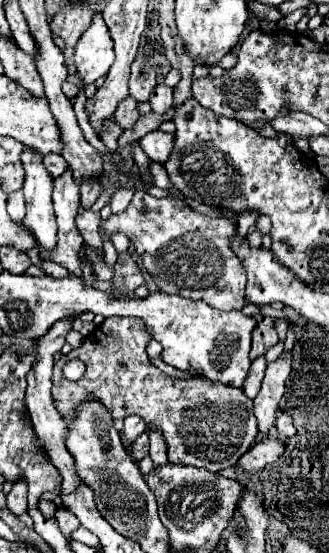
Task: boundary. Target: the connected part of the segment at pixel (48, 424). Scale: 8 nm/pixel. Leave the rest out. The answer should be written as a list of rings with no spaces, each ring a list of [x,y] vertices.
[[[65,316],[63,320],[59,320],[57,324],[53,324],[45,336],[41,336],[37,340],[37,356],[35,356],[35,362],[27,374],[27,392],[25,392],[25,404],[27,404],[27,412],[31,416],[31,422],[35,426],[35,432],[37,436],[43,440],[45,448],[47,448],[47,454],[53,462],[53,466],[61,472],[61,478],[63,478],[63,484],[61,484],[61,490],[63,492],[73,492],[75,490],[75,484],[79,484],[79,478],[77,478],[77,470],[75,470],[75,464],[71,460],[71,454],[67,452],[67,446],[65,446],[65,436],[67,436],[67,424],[65,420],[59,416],[57,408],[53,406],[53,400],[51,400],[51,370],[53,370],[53,356],[55,352],[59,352],[65,344],[65,336],[71,332],[73,328],[73,322],[77,320],[77,316]]]

